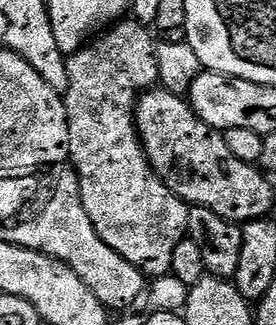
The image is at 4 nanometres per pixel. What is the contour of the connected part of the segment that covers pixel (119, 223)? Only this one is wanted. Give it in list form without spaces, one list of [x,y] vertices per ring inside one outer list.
[[[125,18],[114,23],[108,30],[102,31],[96,38],[88,41],[85,47],[79,49],[74,56],[66,59],[67,90],[63,93],[65,109],[67,110],[67,130],[69,131],[68,163],[79,178],[79,194],[83,198],[83,210],[87,210],[87,218],[91,218],[91,226],[95,226],[99,238],[103,238],[103,242],[107,242],[107,246],[111,246],[111,250],[115,250],[115,254],[119,254],[119,258],[127,258],[127,262],[131,262],[131,266],[139,269],[147,278],[170,275],[171,258],[175,255],[175,246],[179,246],[179,242],[186,239],[187,236],[187,218],[190,210],[190,205],[179,199],[155,174],[155,170],[149,165],[149,160],[145,157],[145,148],[142,147],[141,140],[137,136],[137,121],[135,119],[137,102],[141,99],[141,94],[148,92],[161,78],[157,65],[157,44],[152,35],[154,36],[154,33],[146,25],[140,24],[139,21],[132,18]]]

